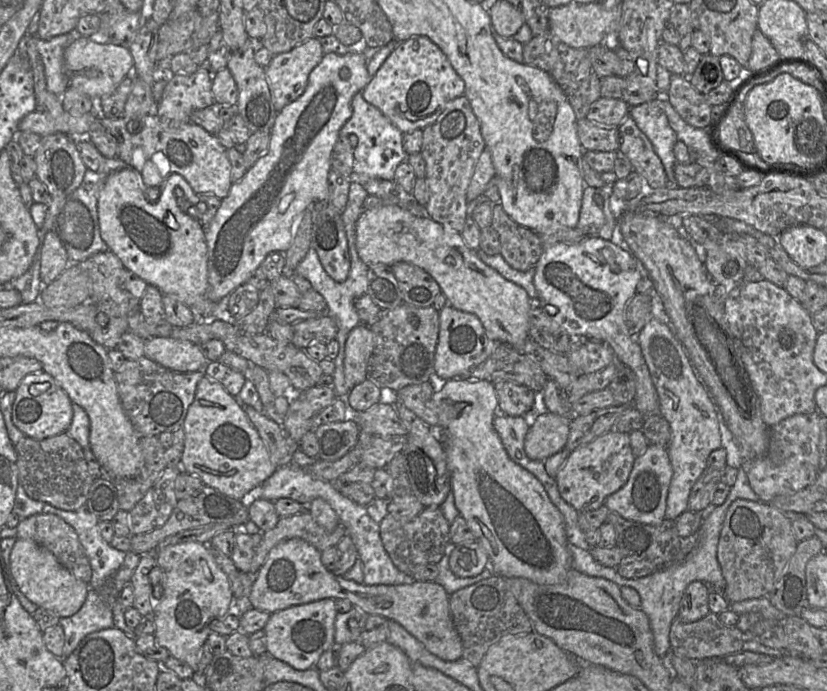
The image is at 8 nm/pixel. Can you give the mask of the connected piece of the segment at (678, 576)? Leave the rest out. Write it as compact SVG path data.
M739 467L735 483L731 486L725 501L719 506L712 506L697 531L697 543L695 548L679 562L671 562L665 567L659 567L648 576L637 579L626 579L620 576L614 567L606 567L596 561L590 551L583 550L568 543L571 555L571 567L580 573L592 577L600 577L616 583L619 587L629 586L635 589L640 596L640 609L647 615L654 637L654 651L664 660L670 653L669 631L673 620L678 616L681 597L686 587L693 581L702 581L711 584L716 593L722 593L725 587L719 562L717 560L717 546L720 532L725 519L726 511L736 499L760 502L757 494L749 485L747 475L742 467Z

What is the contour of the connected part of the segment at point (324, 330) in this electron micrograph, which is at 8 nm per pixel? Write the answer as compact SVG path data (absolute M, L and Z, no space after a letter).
M330 315L305 319L292 325L292 343L298 349L305 349L310 344L320 342L328 344L336 338L337 323Z

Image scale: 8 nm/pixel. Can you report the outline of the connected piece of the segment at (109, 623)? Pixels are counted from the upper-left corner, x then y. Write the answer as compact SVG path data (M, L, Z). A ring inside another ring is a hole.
M89 588L81 608L69 617L61 617L64 629L63 657L70 655L88 634L114 627L112 607L105 605L96 591Z

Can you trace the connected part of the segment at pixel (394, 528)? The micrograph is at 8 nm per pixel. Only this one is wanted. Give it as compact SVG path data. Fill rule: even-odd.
M424 507L411 520L401 520L388 513L379 523L380 537L393 564L403 573L411 575L414 567L428 563L437 564L450 547L449 523L439 507Z

